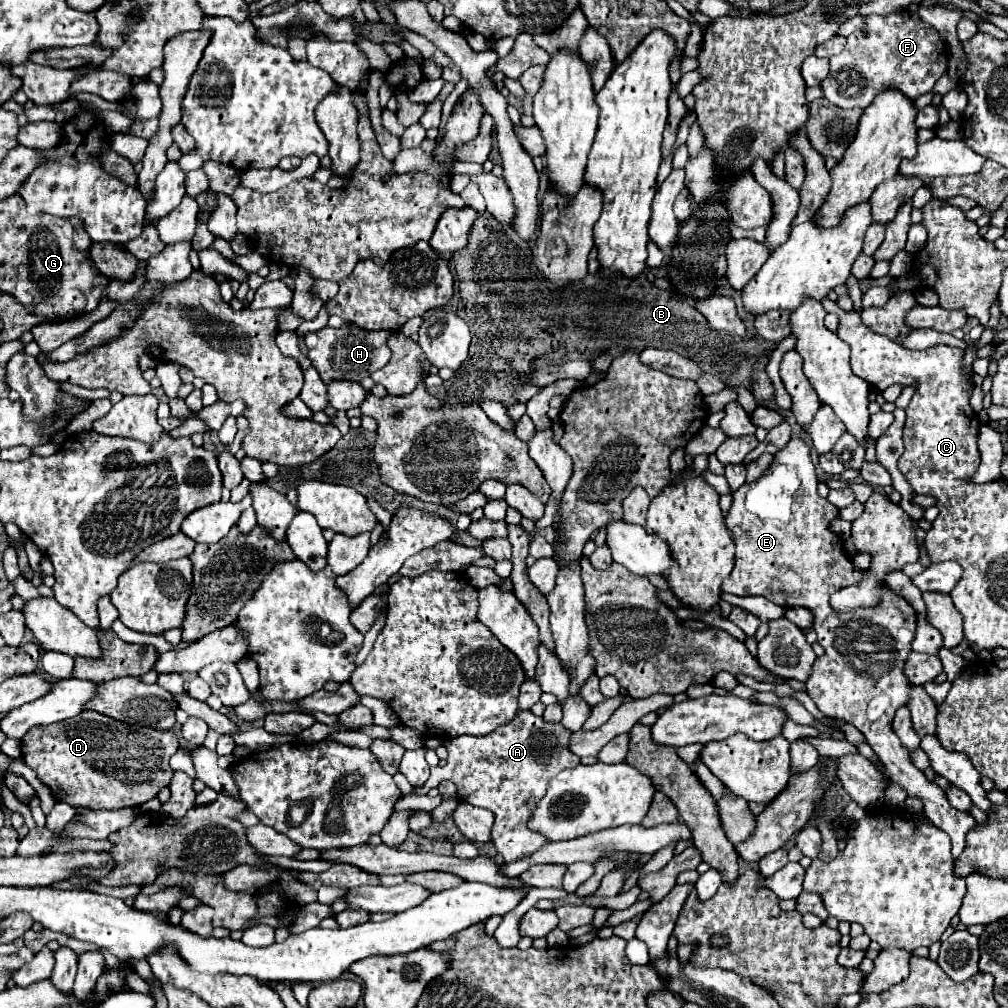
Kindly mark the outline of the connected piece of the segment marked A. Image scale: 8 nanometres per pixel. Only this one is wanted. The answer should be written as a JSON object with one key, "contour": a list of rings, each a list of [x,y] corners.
{"contour":[[[519,711],[517,717],[483,737],[455,737],[443,745],[449,751],[447,765],[431,769],[431,777],[423,787],[413,787],[413,793],[427,795],[441,779],[449,779],[457,787],[459,799],[485,807],[495,813],[495,827],[491,839],[505,863],[523,859],[547,841],[527,827],[527,819],[535,803],[545,795],[549,779],[559,771],[577,767],[579,757],[569,751],[571,733],[561,723],[547,723],[531,711]]]}

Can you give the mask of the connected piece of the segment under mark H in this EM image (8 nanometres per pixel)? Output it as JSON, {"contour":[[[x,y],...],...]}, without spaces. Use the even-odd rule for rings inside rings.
{"contour":[[[343,325],[339,329],[335,327],[323,327],[319,331],[305,335],[307,345],[307,357],[311,359],[311,365],[319,371],[321,381],[361,381],[375,373],[375,369],[383,369],[387,365],[387,359],[391,359],[391,349],[387,349],[387,337],[389,331],[367,331],[359,329],[357,325]]]}

